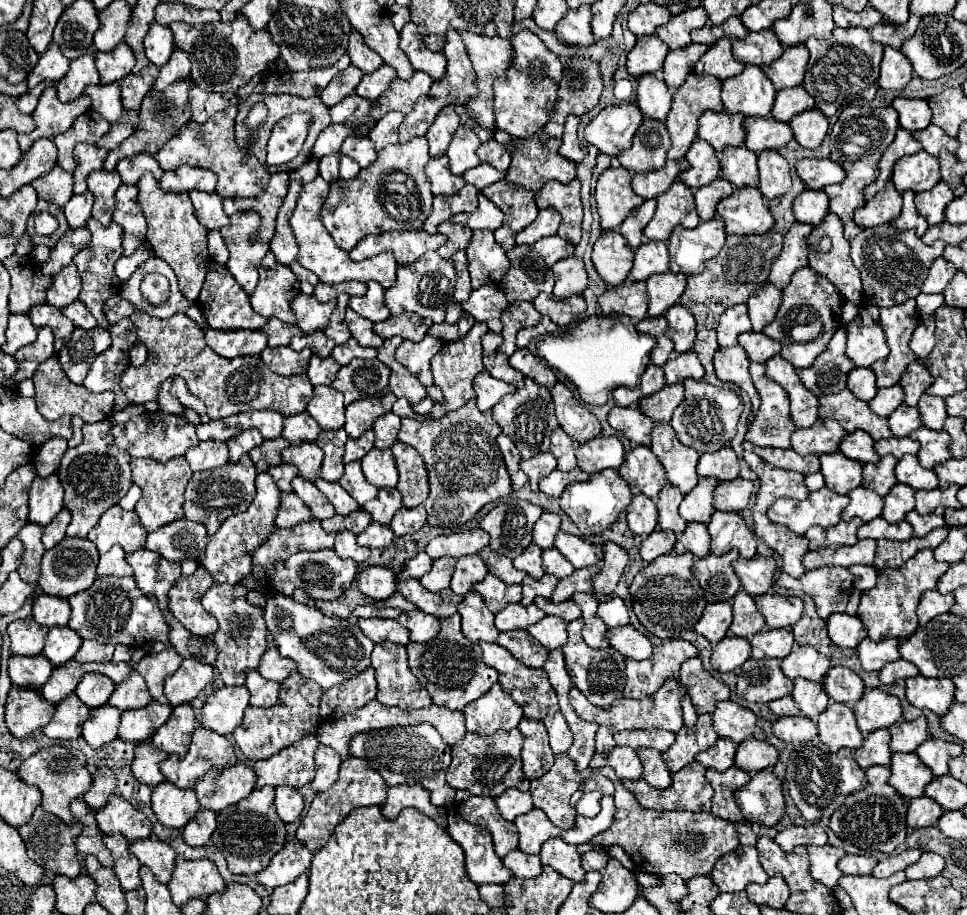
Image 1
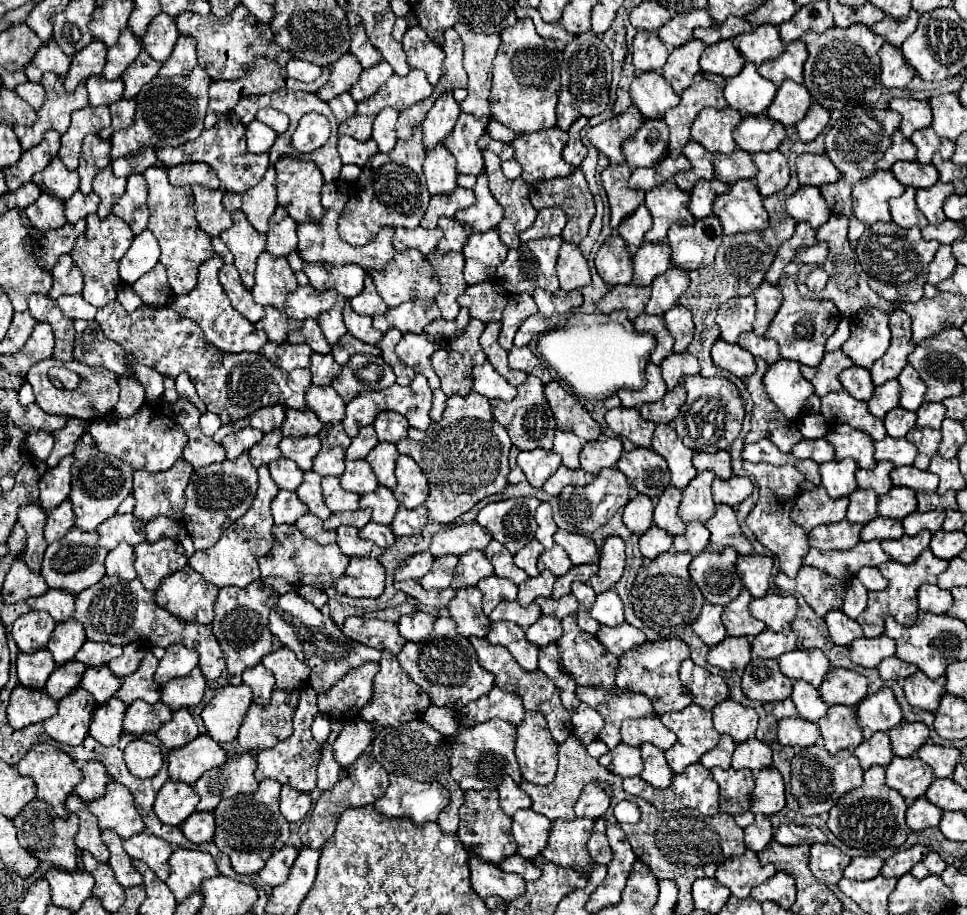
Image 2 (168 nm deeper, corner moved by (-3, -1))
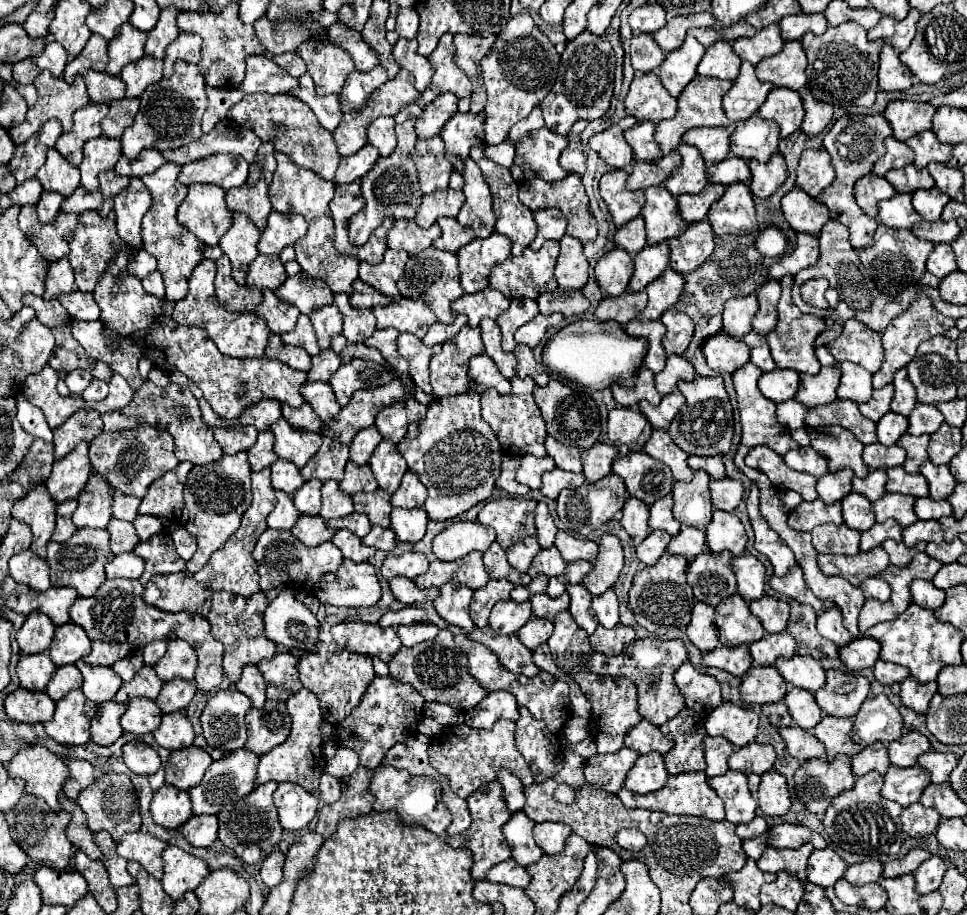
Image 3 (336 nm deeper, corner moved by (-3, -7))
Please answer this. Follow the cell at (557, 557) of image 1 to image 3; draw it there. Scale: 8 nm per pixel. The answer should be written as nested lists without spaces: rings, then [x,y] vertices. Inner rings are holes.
[[[550,547],[550,549],[542,549],[534,561],[532,561],[532,567],[530,567],[530,577],[536,577],[538,573],[544,573],[546,577],[560,577],[566,569],[566,561],[562,559],[560,551],[556,547]]]

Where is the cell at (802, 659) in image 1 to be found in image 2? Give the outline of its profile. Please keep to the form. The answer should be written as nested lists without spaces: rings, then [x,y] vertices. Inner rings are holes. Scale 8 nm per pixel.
[[[794,649],[780,657],[780,669],[792,681],[806,681],[812,687],[820,687],[830,663],[820,649]]]

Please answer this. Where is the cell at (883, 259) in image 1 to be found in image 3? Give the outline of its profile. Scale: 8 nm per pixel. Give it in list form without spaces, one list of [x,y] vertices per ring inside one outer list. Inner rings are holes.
[[[880,223],[874,233],[874,243],[870,247],[860,249],[860,261],[870,271],[878,291],[888,293],[888,297],[896,297],[920,283],[920,279],[926,271],[926,259],[932,251],[934,251],[932,243],[916,239],[910,231],[890,229]]]

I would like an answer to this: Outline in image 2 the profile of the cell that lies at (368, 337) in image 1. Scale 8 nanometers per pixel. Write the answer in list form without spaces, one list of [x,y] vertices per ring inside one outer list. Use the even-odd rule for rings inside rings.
[[[346,301],[346,305],[344,305],[344,309],[342,309],[342,315],[344,315],[344,325],[346,325],[346,329],[348,329],[354,337],[358,337],[360,341],[370,343],[370,345],[376,345],[376,343],[380,341],[382,333],[372,327],[372,317],[368,317],[368,315],[358,315],[356,311],[352,311],[352,307],[350,307],[348,301]]]

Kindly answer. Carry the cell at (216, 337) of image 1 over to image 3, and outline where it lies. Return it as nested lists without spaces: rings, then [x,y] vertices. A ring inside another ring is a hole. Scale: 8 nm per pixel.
[[[204,259],[190,275],[188,285],[190,291],[184,299],[180,299],[174,305],[172,319],[178,325],[194,325],[204,331],[208,331],[210,339],[216,343],[216,347],[228,355],[228,357],[262,357],[270,331],[264,323],[264,319],[256,317],[254,313],[230,313],[224,307],[220,307],[216,299],[216,289],[214,289],[214,277],[216,277],[216,261]]]

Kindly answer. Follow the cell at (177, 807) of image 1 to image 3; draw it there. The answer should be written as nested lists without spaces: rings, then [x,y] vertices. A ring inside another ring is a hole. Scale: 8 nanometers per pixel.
[[[168,783],[154,791],[150,803],[152,819],[166,829],[180,829],[192,817],[192,801],[188,791],[170,787]]]

